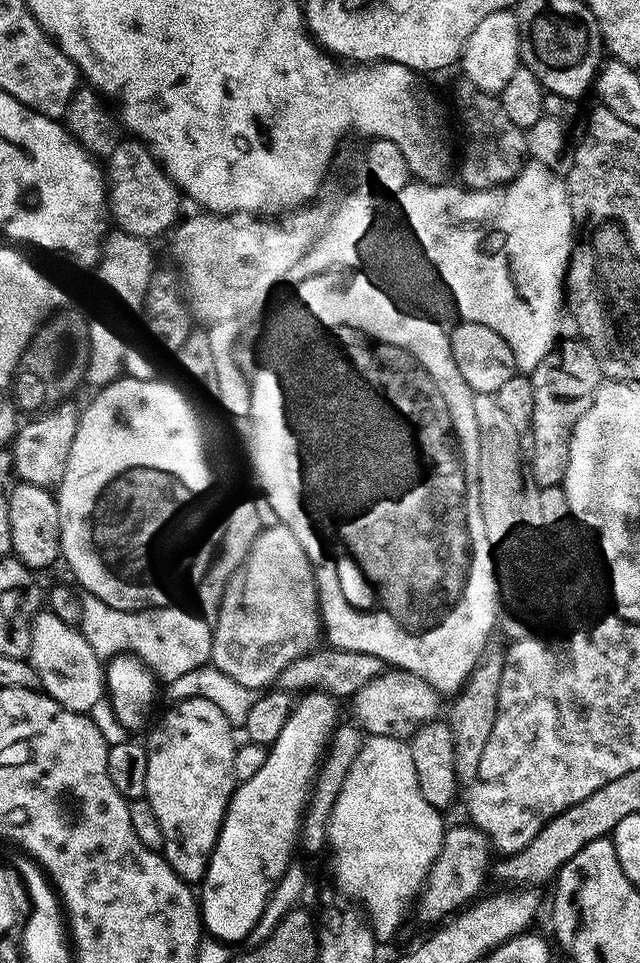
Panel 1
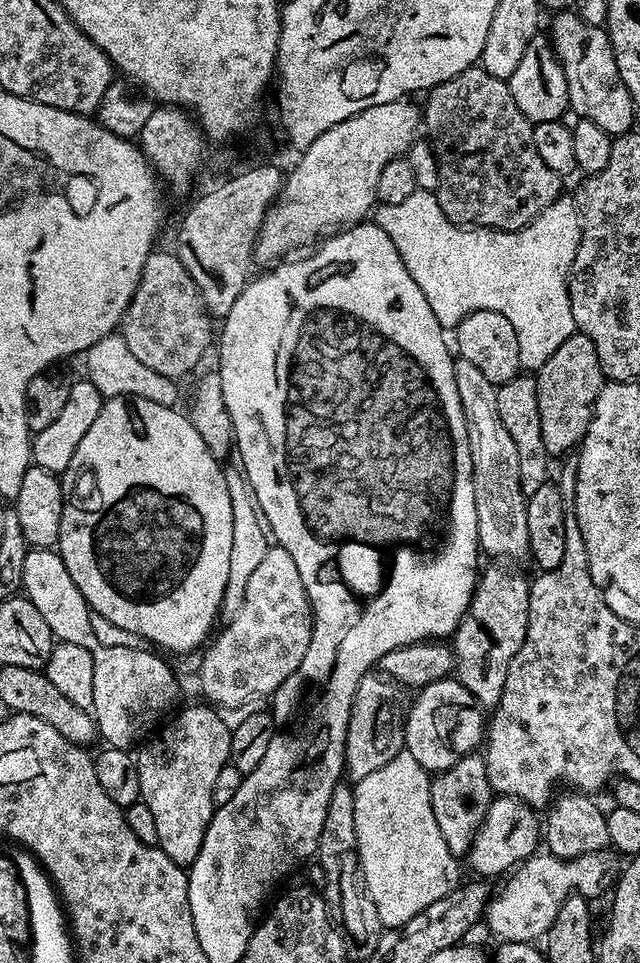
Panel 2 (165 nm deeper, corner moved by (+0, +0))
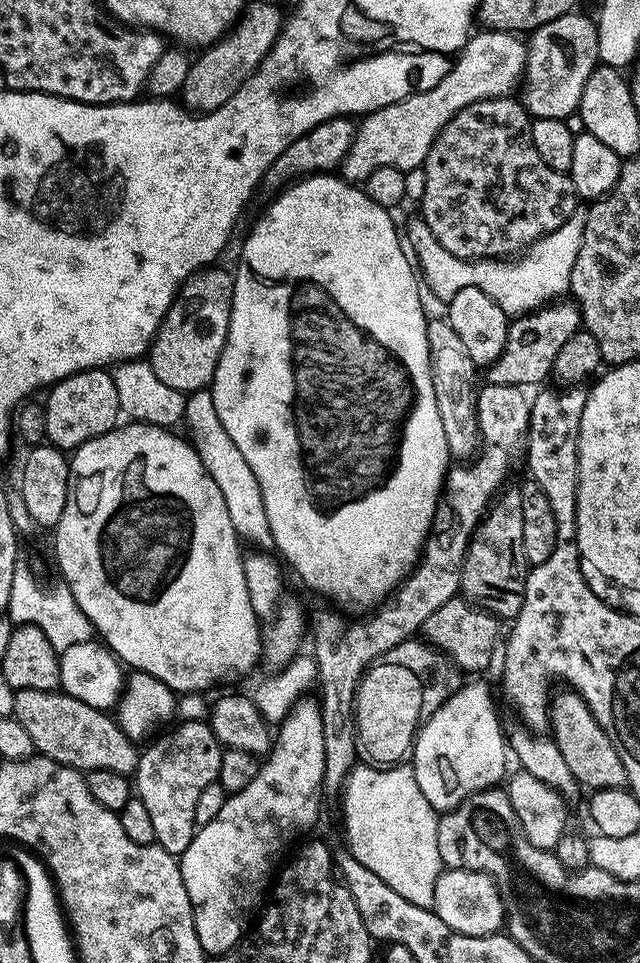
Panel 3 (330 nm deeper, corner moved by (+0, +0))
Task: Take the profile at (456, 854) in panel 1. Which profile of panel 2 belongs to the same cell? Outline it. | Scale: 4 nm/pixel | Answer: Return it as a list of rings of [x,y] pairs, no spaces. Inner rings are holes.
[[[497,795],[468,848],[466,863],[476,871],[473,873],[480,878],[503,877],[533,855],[539,849],[536,847],[542,844],[542,820],[536,816],[539,816],[537,809],[530,807],[525,800]]]

